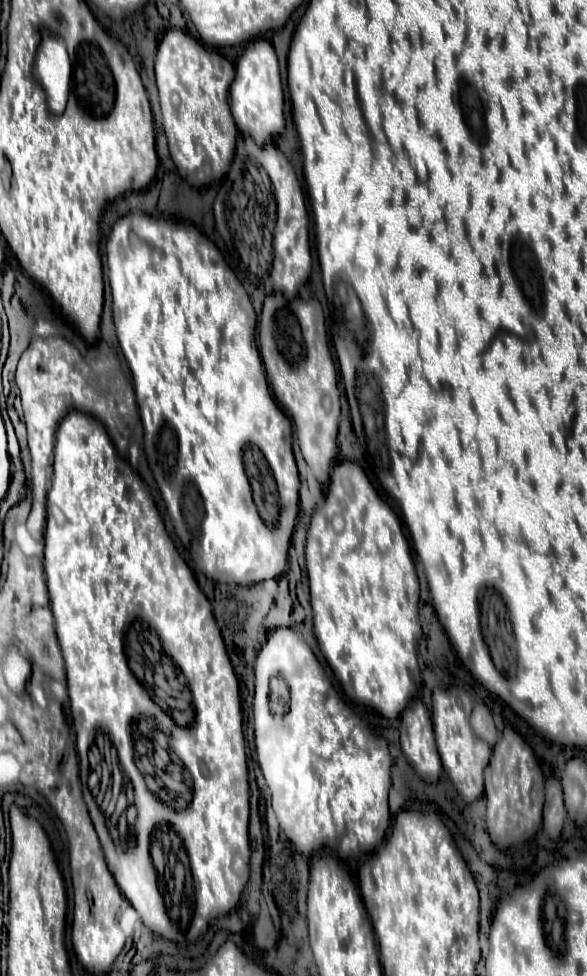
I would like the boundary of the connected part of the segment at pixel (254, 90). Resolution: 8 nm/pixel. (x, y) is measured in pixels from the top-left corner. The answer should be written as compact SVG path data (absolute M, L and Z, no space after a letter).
M254 39L246 45L236 63L236 79L230 85L230 109L236 125L258 145L274 139L284 131L284 91L276 51L270 41Z

